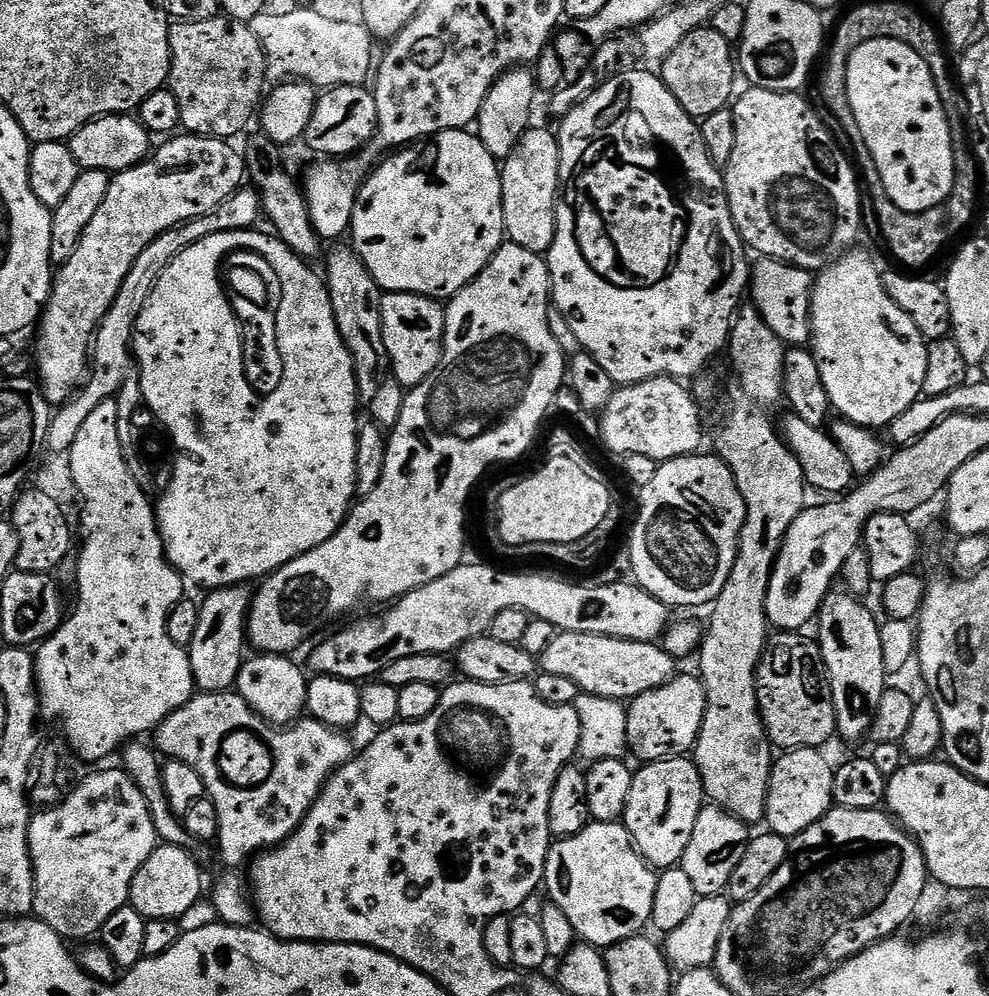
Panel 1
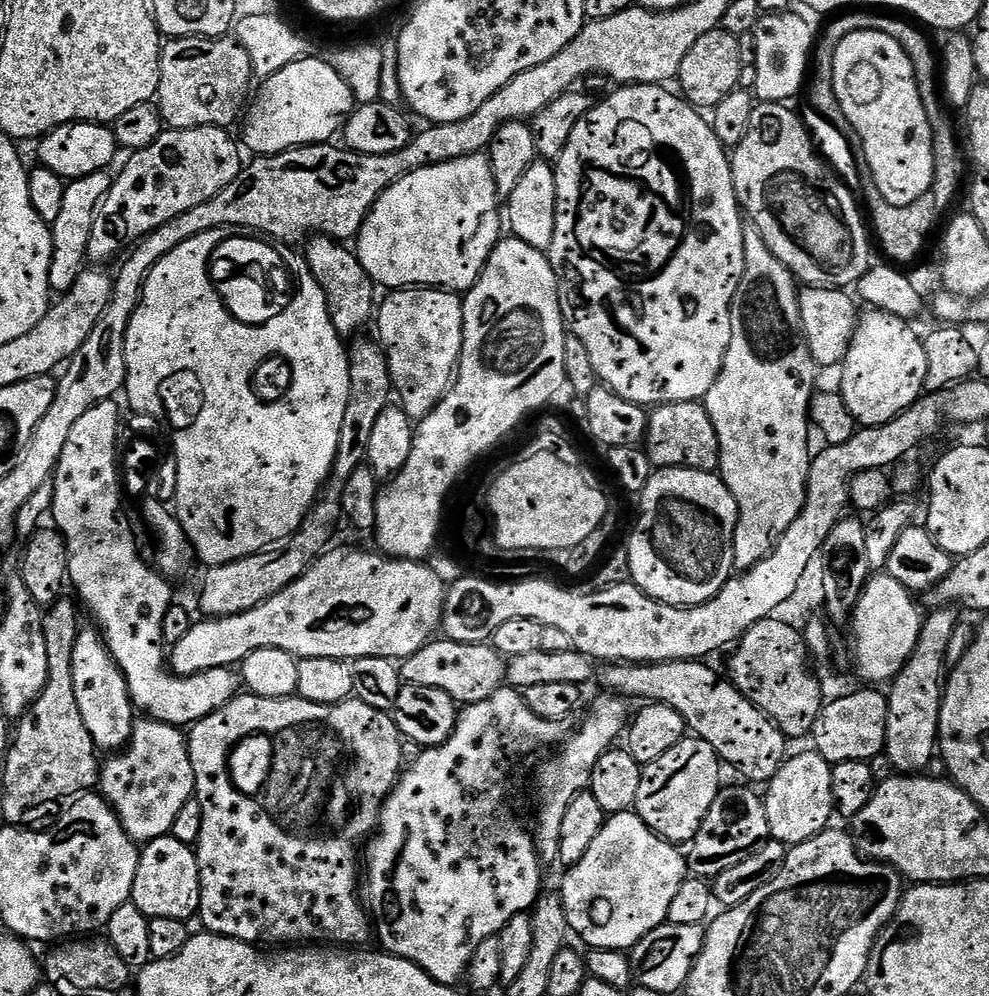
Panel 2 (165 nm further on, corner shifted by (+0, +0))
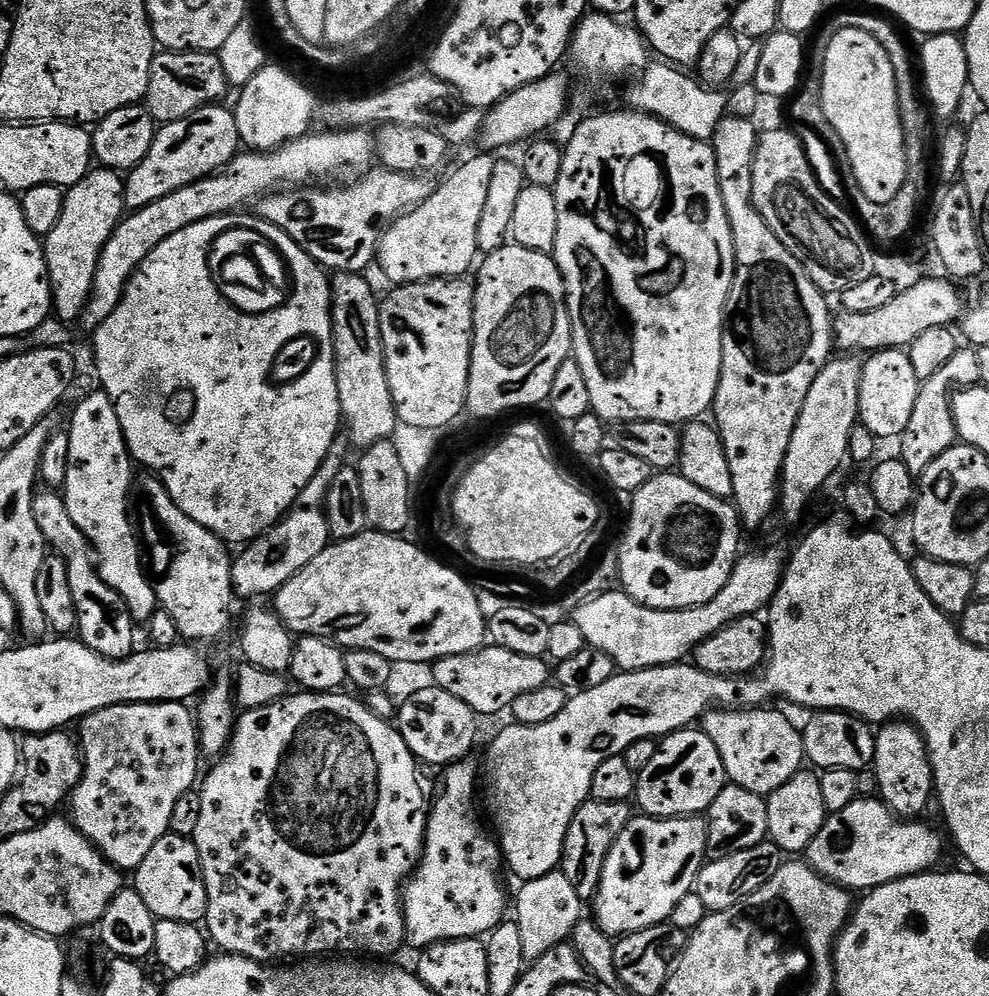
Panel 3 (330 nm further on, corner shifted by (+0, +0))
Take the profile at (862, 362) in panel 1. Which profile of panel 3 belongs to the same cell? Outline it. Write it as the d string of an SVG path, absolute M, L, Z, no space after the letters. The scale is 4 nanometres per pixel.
M899 348L874 352L863 361L863 366L859 423L865 424L881 441L891 436L899 438L910 423L922 383L914 374L914 366L910 366L908 353Z

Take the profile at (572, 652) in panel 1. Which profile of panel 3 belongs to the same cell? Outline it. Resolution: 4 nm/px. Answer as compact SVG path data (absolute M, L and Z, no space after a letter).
M761 706L759 708L749 708L747 710L713 710L704 713L702 717L702 730L710 738L710 742L714 742L714 746L718 746L718 754L722 754L724 759L724 775L729 781L738 786L742 786L746 790L750 790L754 794L765 798L772 795L774 790L778 790L786 782L790 782L790 778L794 778L796 773L805 767L806 757L804 754L804 738L799 727L795 728L786 717L780 712L771 712L771 707Z

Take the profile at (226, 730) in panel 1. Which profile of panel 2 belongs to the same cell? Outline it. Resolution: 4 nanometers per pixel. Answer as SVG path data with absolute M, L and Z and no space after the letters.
M238 694L229 704L214 710L214 714L191 725L186 735L196 779L194 799L202 806L202 834L194 851L200 871L198 914L205 929L216 936L228 936L253 946L296 946L301 942L323 942L328 946L367 945L364 943L368 936L370 940L373 935L374 925L368 909L362 903L358 884L356 888L356 879L362 876L362 849L375 831L384 799L392 792L405 763L405 745L400 731L396 729L395 719L389 713L374 710L374 706L366 706L366 702L355 698L343 700L341 704L319 704L302 700L296 694L282 698Z

